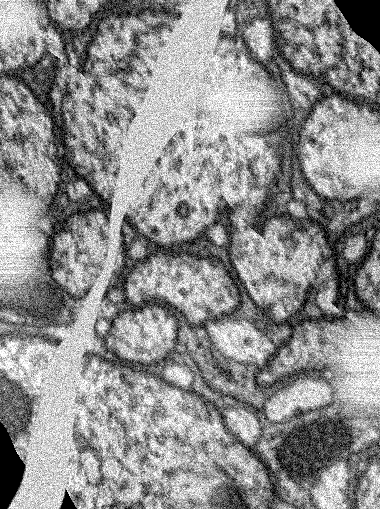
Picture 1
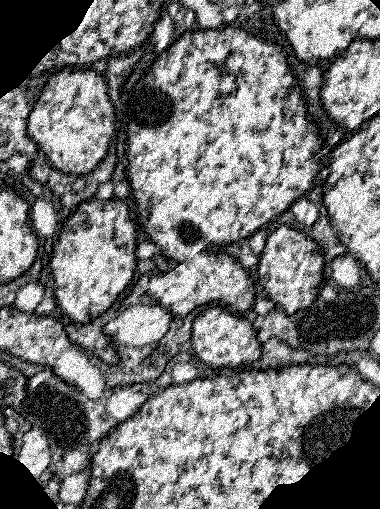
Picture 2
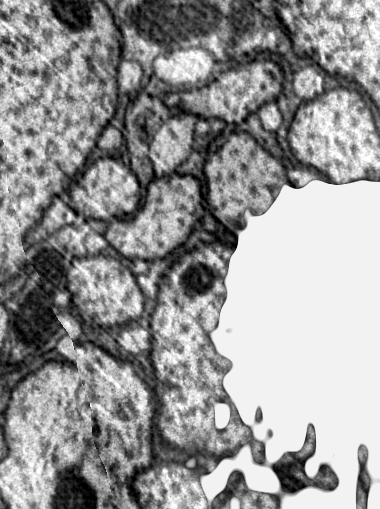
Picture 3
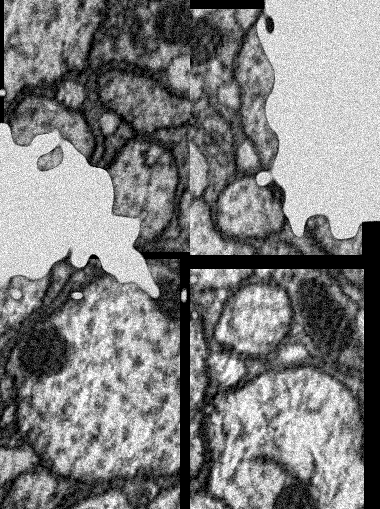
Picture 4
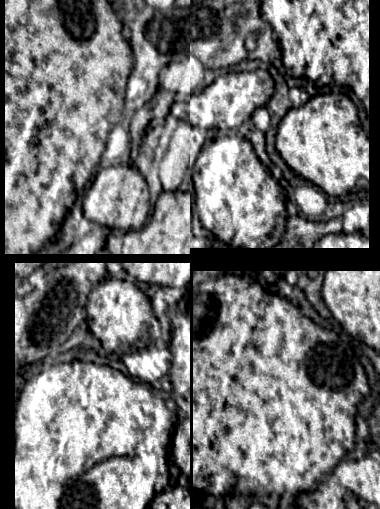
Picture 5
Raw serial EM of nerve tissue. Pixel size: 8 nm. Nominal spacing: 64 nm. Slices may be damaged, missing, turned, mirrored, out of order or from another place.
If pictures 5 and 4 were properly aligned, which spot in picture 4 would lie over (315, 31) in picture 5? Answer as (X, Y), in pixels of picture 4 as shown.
(56, 35)

